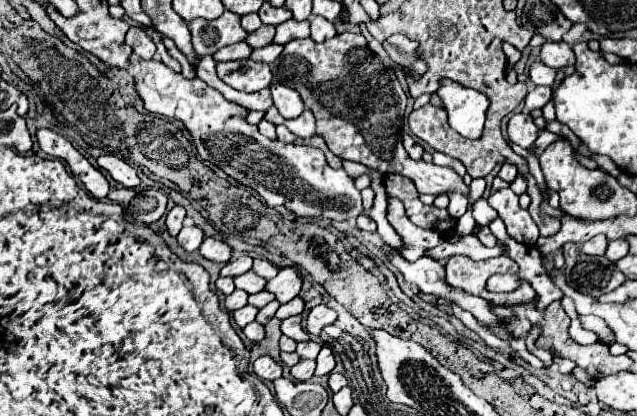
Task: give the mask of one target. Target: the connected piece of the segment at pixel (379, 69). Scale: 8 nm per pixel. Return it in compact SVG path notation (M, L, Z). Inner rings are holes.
M340 33L320 45L312 39L294 39L284 45L284 51L272 63L272 73L278 83L284 83L300 93L306 109L310 109L316 117L316 135L320 135L328 149L340 159L362 163L380 171L382 175L400 173L414 181L418 193L468 193L468 187L454 169L410 159L400 135L404 121L404 111L400 105L396 105L396 97L400 95L396 95L396 85L392 93L392 81L388 81L392 77L396 79L396 75L392 69L386 69L382 61L368 49L366 39L360 33ZM356 89L358 99L348 99L356 95Z

